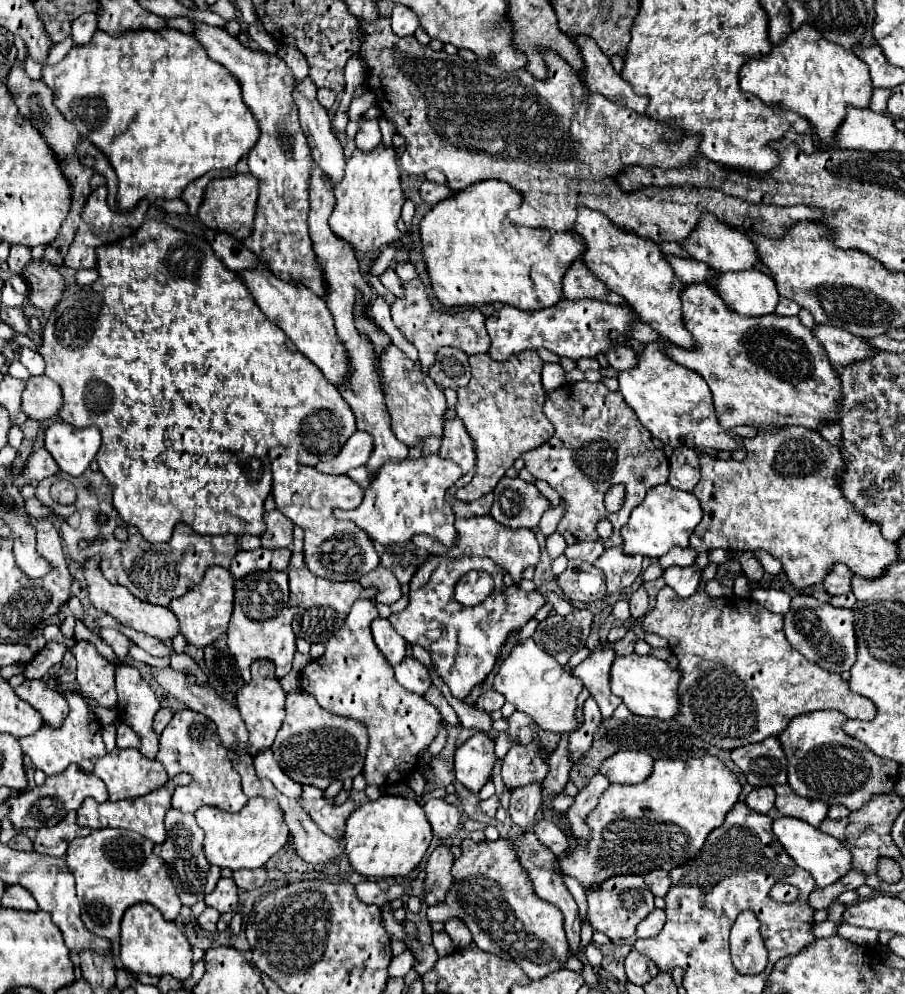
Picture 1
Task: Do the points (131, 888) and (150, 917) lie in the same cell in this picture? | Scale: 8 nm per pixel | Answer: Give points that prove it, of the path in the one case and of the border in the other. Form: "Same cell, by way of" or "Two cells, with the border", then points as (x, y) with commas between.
Two cells, with the border (119, 940), (121, 919), (125, 911), (137, 903), (150, 903), (161, 911), (165, 919), (174, 921)

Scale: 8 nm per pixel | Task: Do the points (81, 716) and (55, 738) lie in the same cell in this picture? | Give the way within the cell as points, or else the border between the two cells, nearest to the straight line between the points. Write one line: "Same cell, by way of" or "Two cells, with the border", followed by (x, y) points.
Same cell, by way of (76, 729), (66, 732)

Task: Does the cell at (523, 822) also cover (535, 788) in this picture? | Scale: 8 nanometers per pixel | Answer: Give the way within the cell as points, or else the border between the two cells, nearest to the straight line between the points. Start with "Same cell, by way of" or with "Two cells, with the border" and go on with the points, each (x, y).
Same cell, by way of (528, 820)

